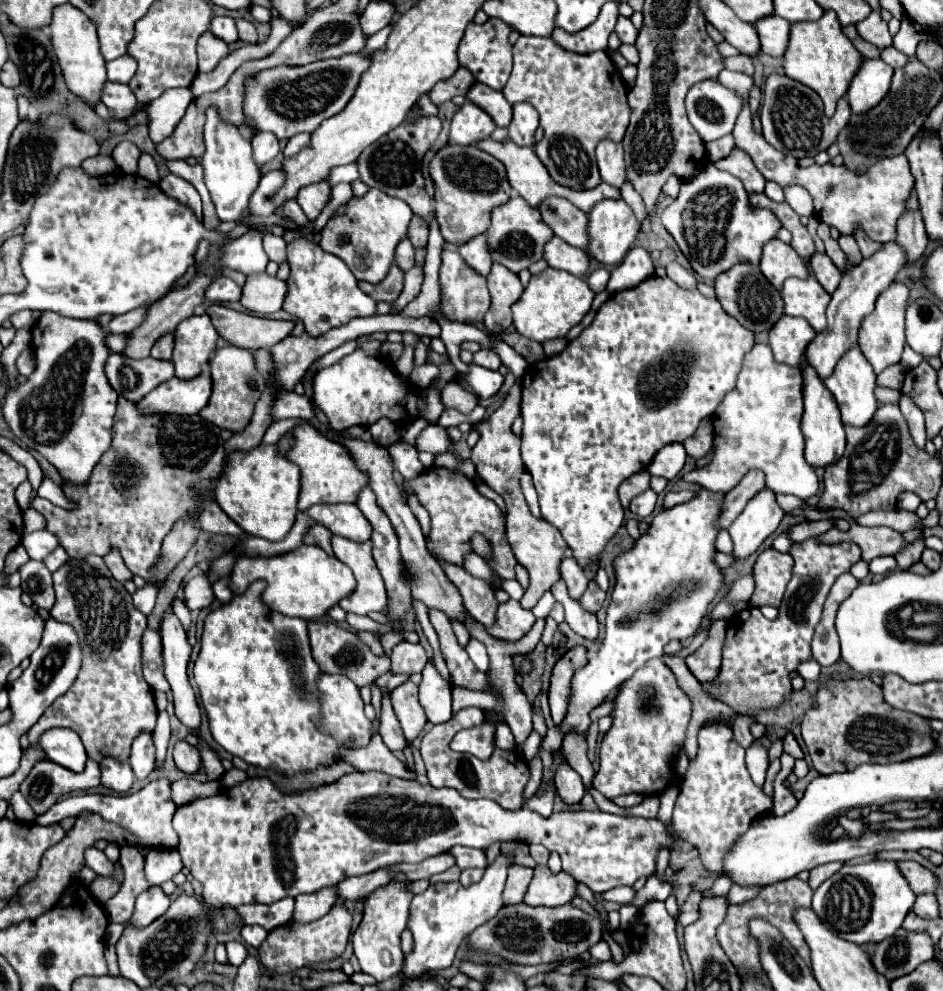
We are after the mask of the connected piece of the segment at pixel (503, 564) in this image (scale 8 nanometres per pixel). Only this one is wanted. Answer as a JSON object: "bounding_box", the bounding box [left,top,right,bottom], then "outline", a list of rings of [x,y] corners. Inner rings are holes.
{"bounding_box":[402,466,518,590],"outline":[[[430,466],[422,474],[418,474],[416,478],[406,480],[402,484],[402,494],[404,494],[404,500],[408,500],[410,494],[416,494],[418,502],[428,510],[430,520],[432,520],[432,528],[430,528],[430,534],[426,538],[426,548],[436,560],[464,566],[466,556],[470,552],[474,552],[472,550],[472,536],[474,536],[474,532],[480,532],[490,542],[490,554],[484,558],[486,564],[490,566],[490,570],[494,572],[494,578],[488,580],[490,588],[498,590],[502,580],[516,578],[514,566],[518,562],[516,562],[512,548],[506,540],[506,520],[504,520],[500,508],[492,500],[484,498],[476,490],[476,484],[470,478],[466,478],[460,472],[452,472],[448,468]]]}

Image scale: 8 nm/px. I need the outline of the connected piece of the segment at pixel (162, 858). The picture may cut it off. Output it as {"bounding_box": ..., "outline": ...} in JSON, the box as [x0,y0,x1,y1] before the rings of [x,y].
{"bounding_box":[145,848,182,886],"outline":[[[154,848],[146,856],[145,876],[151,886],[171,880],[174,874],[182,870],[182,858],[176,848]]]}

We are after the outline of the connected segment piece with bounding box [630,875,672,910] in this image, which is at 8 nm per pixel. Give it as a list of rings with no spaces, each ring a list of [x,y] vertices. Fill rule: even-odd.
[[[655,875],[648,876],[644,888],[640,888],[634,896],[634,900],[630,902],[632,906],[636,906],[638,910],[642,910],[648,902],[652,900],[658,900],[658,902],[664,902],[668,896],[672,894],[672,884],[668,882],[662,882],[658,880],[658,877]]]

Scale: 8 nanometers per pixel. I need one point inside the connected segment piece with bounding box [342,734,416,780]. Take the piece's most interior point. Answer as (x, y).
(375, 756)

